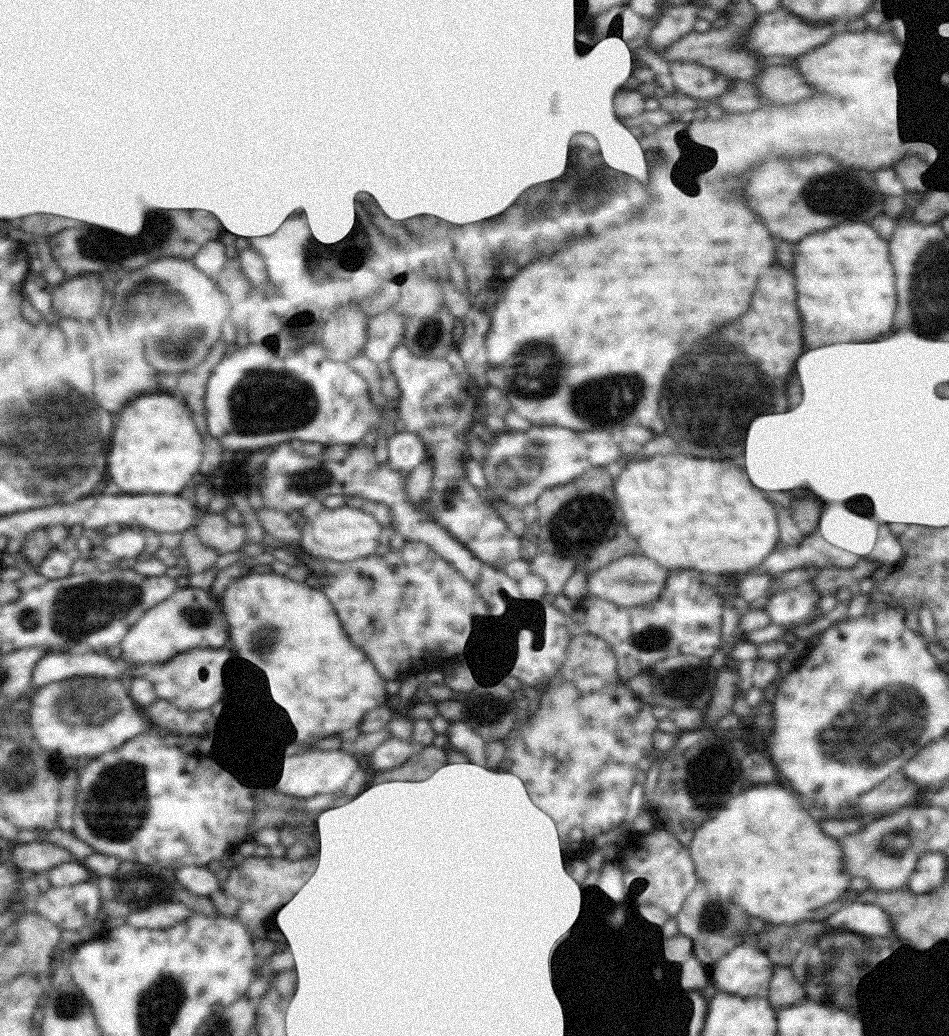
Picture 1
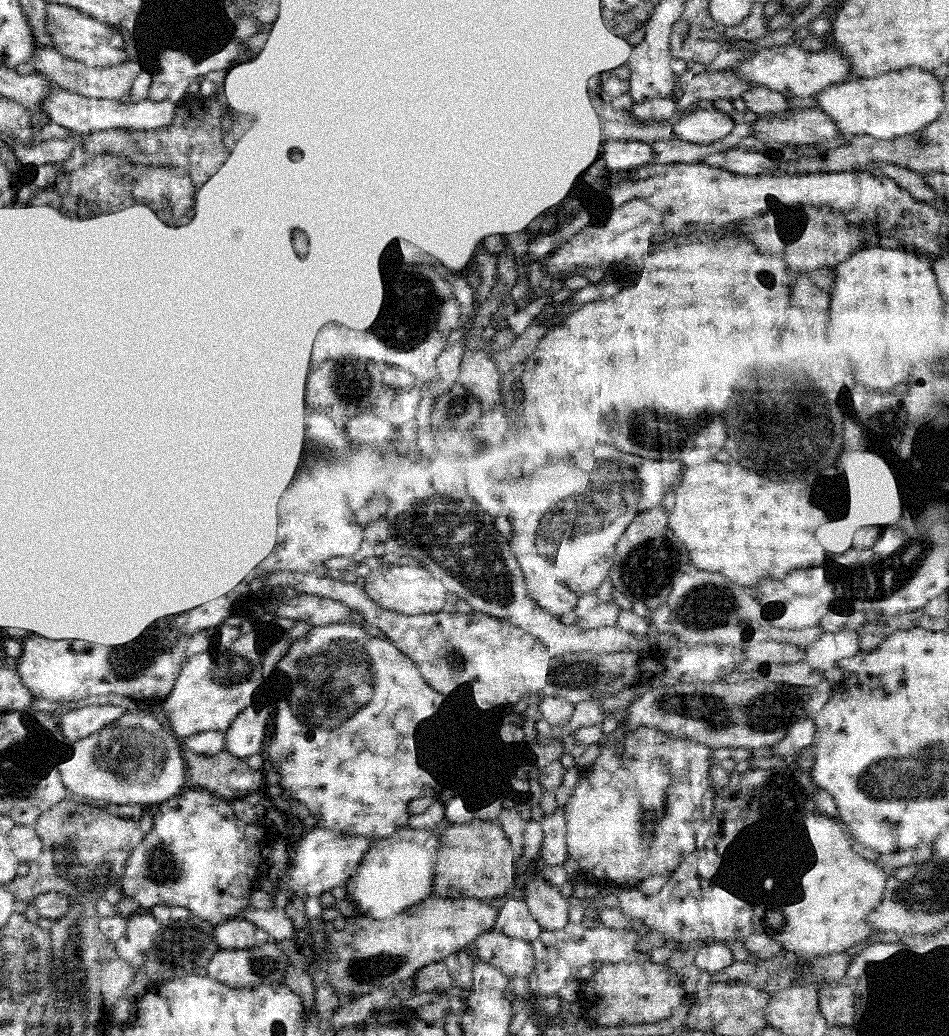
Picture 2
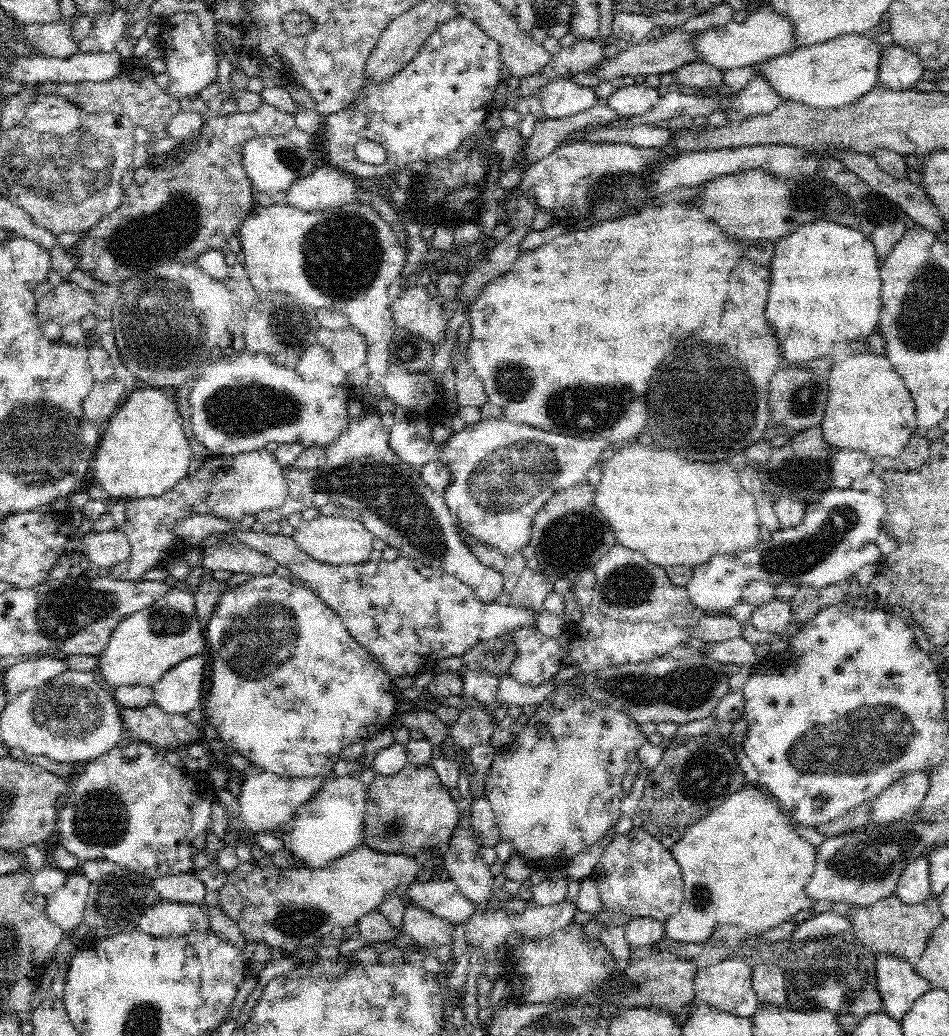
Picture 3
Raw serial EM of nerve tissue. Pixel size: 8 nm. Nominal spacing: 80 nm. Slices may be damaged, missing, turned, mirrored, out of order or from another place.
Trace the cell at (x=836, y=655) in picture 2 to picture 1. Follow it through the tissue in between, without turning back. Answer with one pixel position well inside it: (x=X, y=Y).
(x=794, y=607)

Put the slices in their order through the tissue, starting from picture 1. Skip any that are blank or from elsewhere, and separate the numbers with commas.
1, 3, 2

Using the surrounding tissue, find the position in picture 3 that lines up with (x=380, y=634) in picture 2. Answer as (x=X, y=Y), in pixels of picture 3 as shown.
(x=309, y=587)

